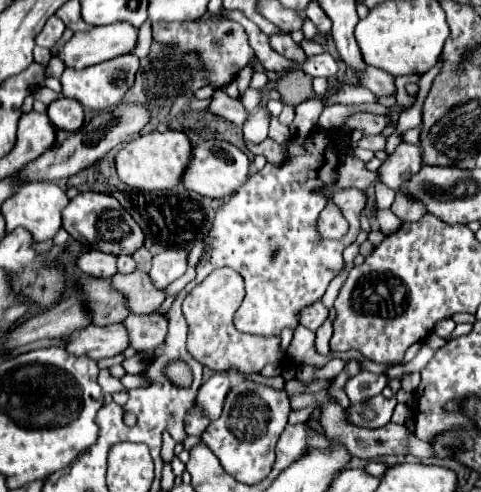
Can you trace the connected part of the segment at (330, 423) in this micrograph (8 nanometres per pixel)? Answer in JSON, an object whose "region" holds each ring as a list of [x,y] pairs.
{"region":[[[326,403],[326,405],[322,405],[322,419],[320,421],[322,421],[324,431],[330,433],[328,437],[330,439],[336,437],[336,441],[344,443],[354,457],[360,457],[360,459],[376,459],[376,457],[382,457],[382,455],[413,455],[419,459],[424,459],[434,456],[431,445],[418,439],[404,425],[388,423],[388,425],[384,425],[380,429],[368,429],[368,427],[358,427],[358,425],[350,423],[346,415],[348,413],[346,413],[344,407]]]}

